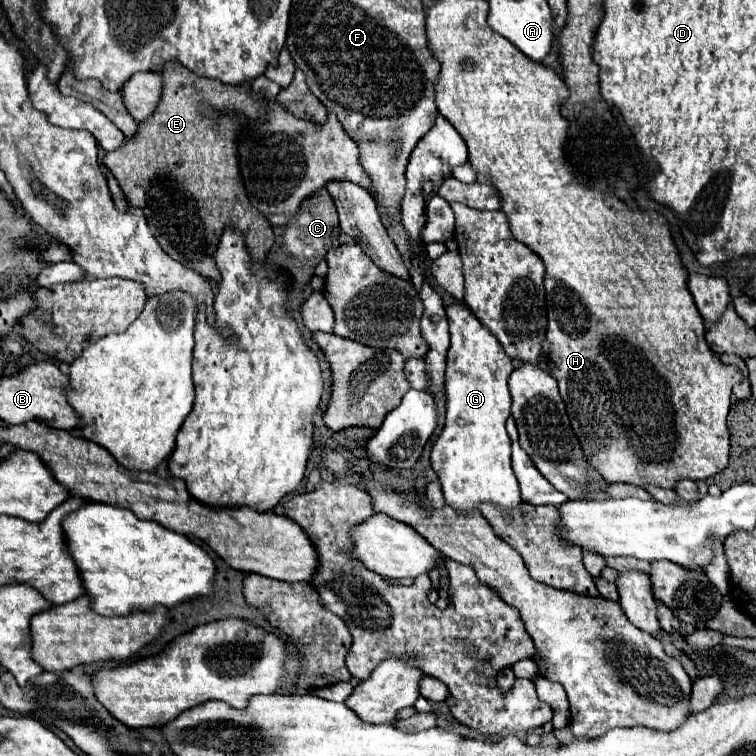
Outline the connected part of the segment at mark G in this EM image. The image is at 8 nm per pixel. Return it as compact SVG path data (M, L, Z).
M453 303L447 307L451 347L447 353L445 369L445 393L447 393L447 415L445 427L437 437L431 451L431 465L443 485L443 495L449 507L457 513L479 511L483 503L497 507L499 511L511 511L519 507L519 483L511 469L511 439L505 431L505 421L511 415L511 393L509 393L509 375L513 373L511 357L503 351L495 335L479 323L479 319L463 305Z

